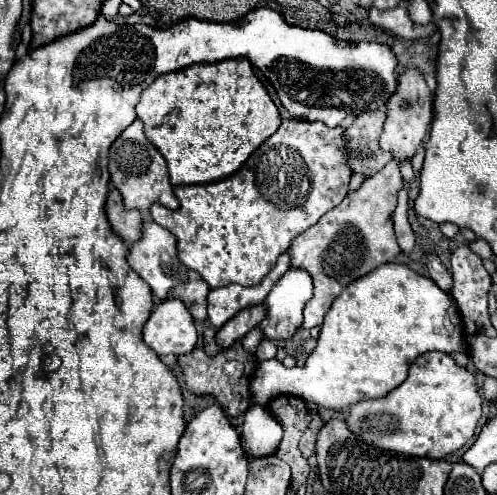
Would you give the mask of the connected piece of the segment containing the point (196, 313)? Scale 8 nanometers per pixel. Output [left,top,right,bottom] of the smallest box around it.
[169,272,209,320]

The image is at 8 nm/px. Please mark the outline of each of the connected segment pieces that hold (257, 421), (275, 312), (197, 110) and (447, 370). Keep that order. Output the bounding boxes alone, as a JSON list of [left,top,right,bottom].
[[241,404,283,458],[259,268,313,342],[137,58,281,186],[347,354,481,460]]

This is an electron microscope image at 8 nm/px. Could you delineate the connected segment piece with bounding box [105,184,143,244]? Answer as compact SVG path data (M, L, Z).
M113 184L109 186L105 212L107 212L107 220L113 228L113 232L117 232L117 236L121 236L127 244L133 244L135 240L139 240L143 214L133 212L133 210L125 210L121 194L117 192L117 188Z

